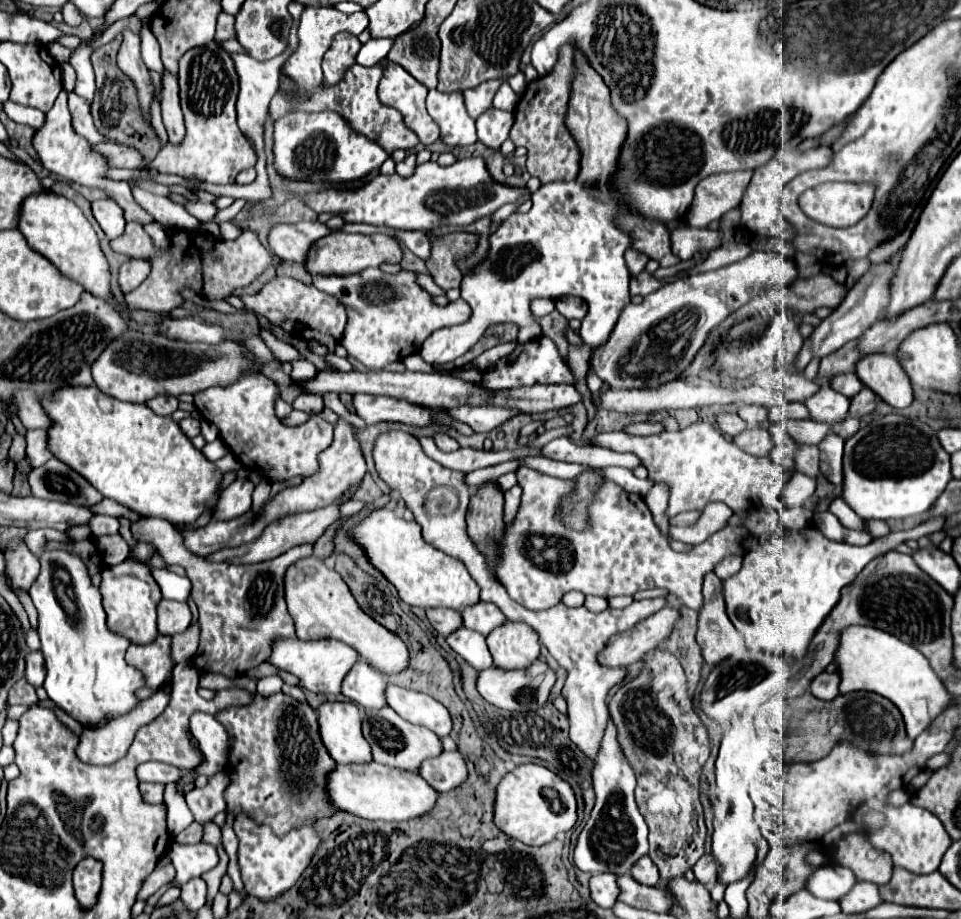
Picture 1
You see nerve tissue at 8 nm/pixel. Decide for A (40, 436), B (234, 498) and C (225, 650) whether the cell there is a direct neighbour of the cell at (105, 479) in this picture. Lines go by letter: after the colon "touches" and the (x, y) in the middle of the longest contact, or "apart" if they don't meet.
A: touches (48, 444)
B: touches (218, 502)
C: touches (158, 518)

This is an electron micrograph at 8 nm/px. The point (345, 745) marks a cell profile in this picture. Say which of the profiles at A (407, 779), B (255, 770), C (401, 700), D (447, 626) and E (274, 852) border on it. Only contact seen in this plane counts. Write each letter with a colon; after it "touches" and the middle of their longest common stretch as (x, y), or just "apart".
A: touches (354, 765)
B: touches (322, 739)
C: apart
D: apart
E: apart

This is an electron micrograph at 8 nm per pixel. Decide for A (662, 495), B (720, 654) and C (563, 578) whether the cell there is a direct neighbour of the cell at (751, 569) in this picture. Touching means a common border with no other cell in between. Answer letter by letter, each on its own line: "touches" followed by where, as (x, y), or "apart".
A: apart
B: touches (727, 612)
C: touches (751, 550)

